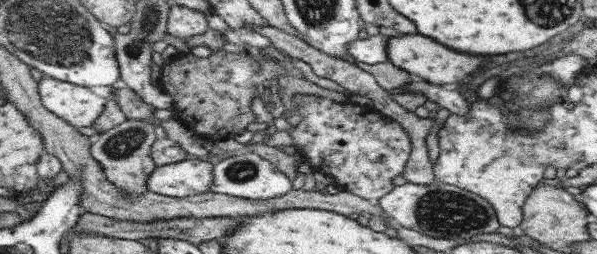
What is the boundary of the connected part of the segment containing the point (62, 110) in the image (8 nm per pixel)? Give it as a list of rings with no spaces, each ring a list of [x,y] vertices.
[[[49,75],[38,81],[43,105],[75,128],[93,127],[105,111],[106,97],[83,87]]]

